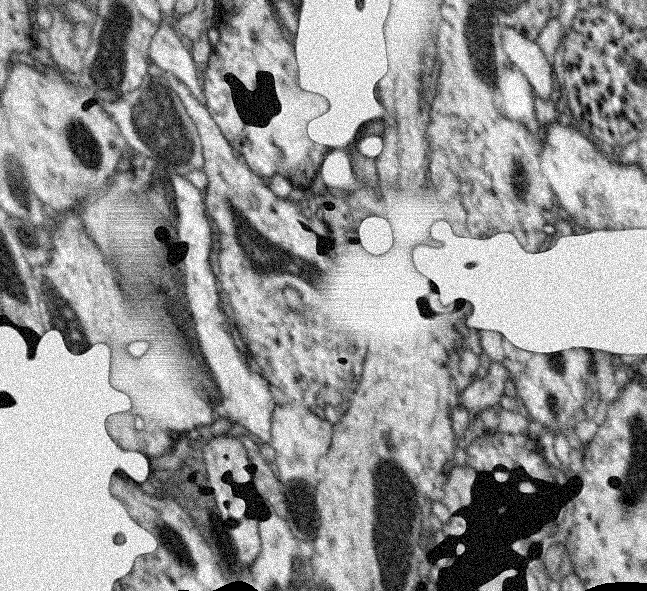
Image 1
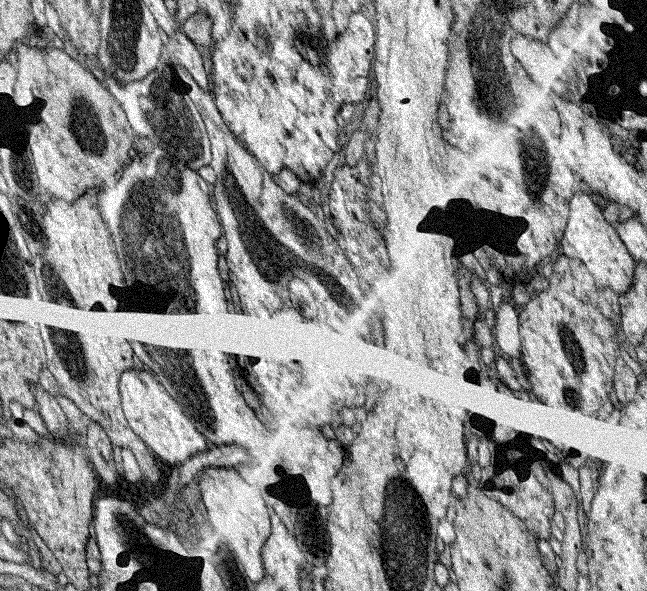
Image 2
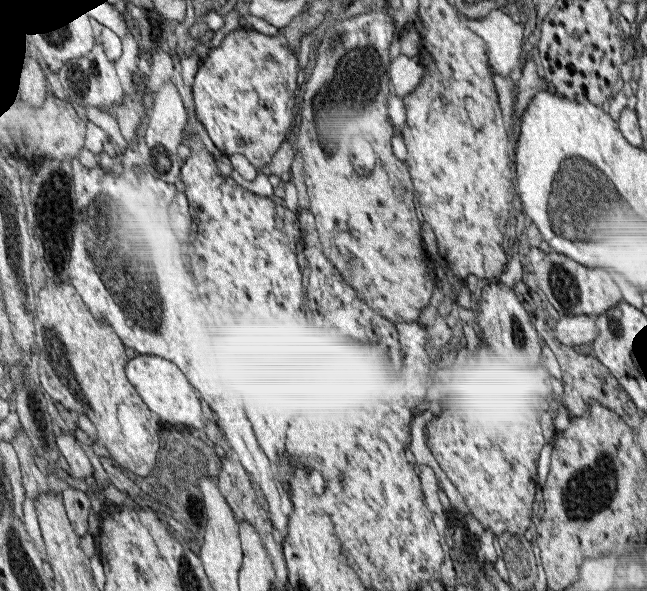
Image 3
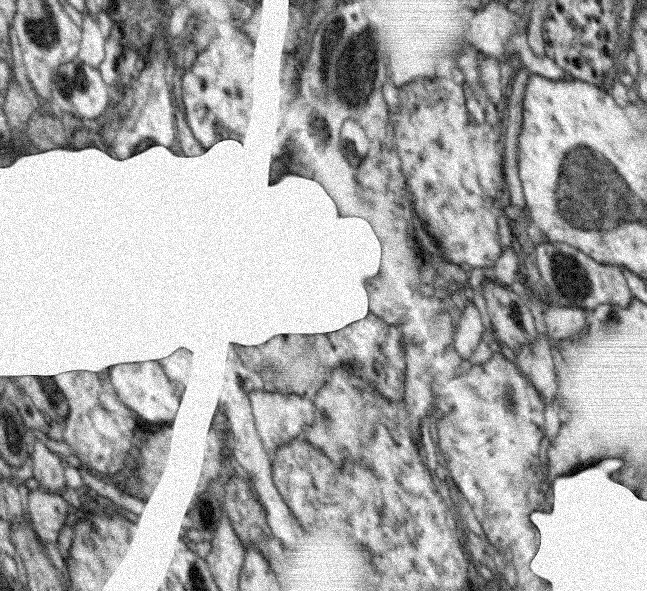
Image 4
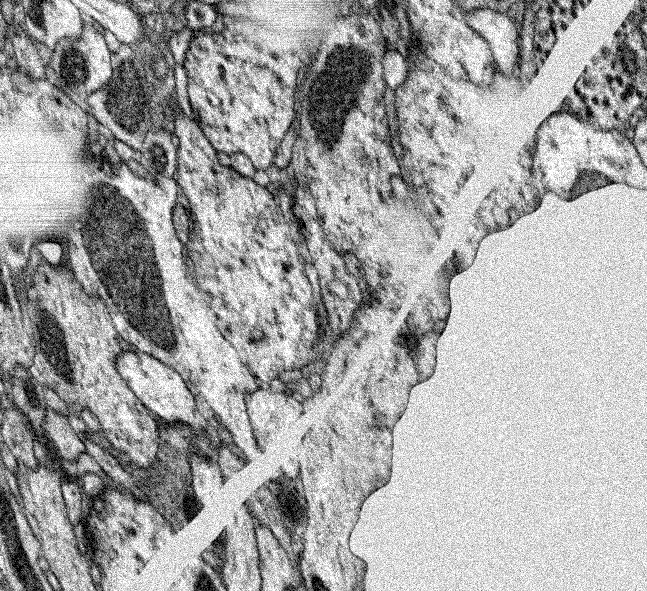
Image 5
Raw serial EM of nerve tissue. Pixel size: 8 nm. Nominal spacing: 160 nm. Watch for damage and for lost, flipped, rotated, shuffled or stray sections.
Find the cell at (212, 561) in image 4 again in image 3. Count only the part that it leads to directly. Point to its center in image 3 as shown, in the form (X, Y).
(222, 555)

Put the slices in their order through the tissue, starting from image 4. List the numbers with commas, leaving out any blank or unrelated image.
4, 3, 5, 1, 2

